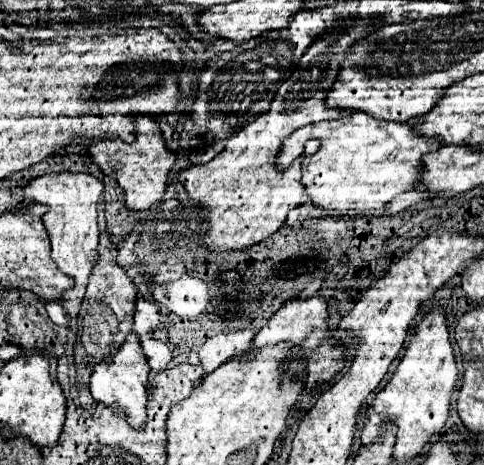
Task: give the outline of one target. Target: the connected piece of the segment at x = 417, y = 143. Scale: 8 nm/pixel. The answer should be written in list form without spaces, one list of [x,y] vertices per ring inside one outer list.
[[[353,113],[347,119],[321,121],[297,129],[281,147],[279,169],[289,167],[303,153],[309,137],[319,137],[321,147],[315,155],[303,161],[303,185],[311,201],[323,209],[335,211],[375,211],[383,209],[395,195],[415,189],[421,183],[425,165],[423,155],[439,149],[439,137],[427,137],[413,131],[415,123],[381,121],[367,113]]]

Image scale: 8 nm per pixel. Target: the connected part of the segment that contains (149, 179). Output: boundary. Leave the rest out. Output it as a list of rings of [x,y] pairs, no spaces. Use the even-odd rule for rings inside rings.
[[[137,115],[135,119],[135,131],[139,131],[135,143],[123,143],[123,141],[99,141],[101,147],[89,147],[91,155],[117,155],[119,153],[119,165],[103,165],[105,173],[113,177],[125,191],[125,205],[133,211],[145,211],[153,203],[163,199],[163,193],[167,191],[167,175],[169,169],[175,163],[175,155],[165,147],[163,133],[159,123],[153,117]]]

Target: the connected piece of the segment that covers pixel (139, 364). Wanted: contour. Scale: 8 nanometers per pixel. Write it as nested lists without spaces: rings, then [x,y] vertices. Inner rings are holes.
[[[131,333],[123,347],[113,355],[109,363],[99,363],[93,369],[89,387],[91,395],[97,403],[103,403],[105,407],[111,407],[115,413],[121,413],[127,417],[127,423],[135,429],[143,429],[147,421],[147,401],[149,401],[149,365],[147,357],[143,353],[143,347],[137,343],[137,335]]]

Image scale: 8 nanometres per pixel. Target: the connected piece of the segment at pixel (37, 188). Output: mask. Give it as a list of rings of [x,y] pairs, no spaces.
[[[59,171],[59,173],[49,173],[43,177],[31,179],[23,187],[23,193],[27,199],[49,207],[49,211],[41,219],[51,237],[51,247],[53,247],[51,255],[53,255],[55,263],[59,265],[59,269],[63,273],[67,273],[75,279],[75,287],[71,291],[67,291],[67,295],[63,295],[63,299],[61,299],[69,317],[75,319],[75,315],[79,313],[83,295],[85,295],[91,267],[95,265],[95,259],[97,259],[99,229],[97,229],[97,209],[95,207],[97,207],[99,195],[103,193],[103,181],[99,181],[97,177],[93,177],[89,173]]]

